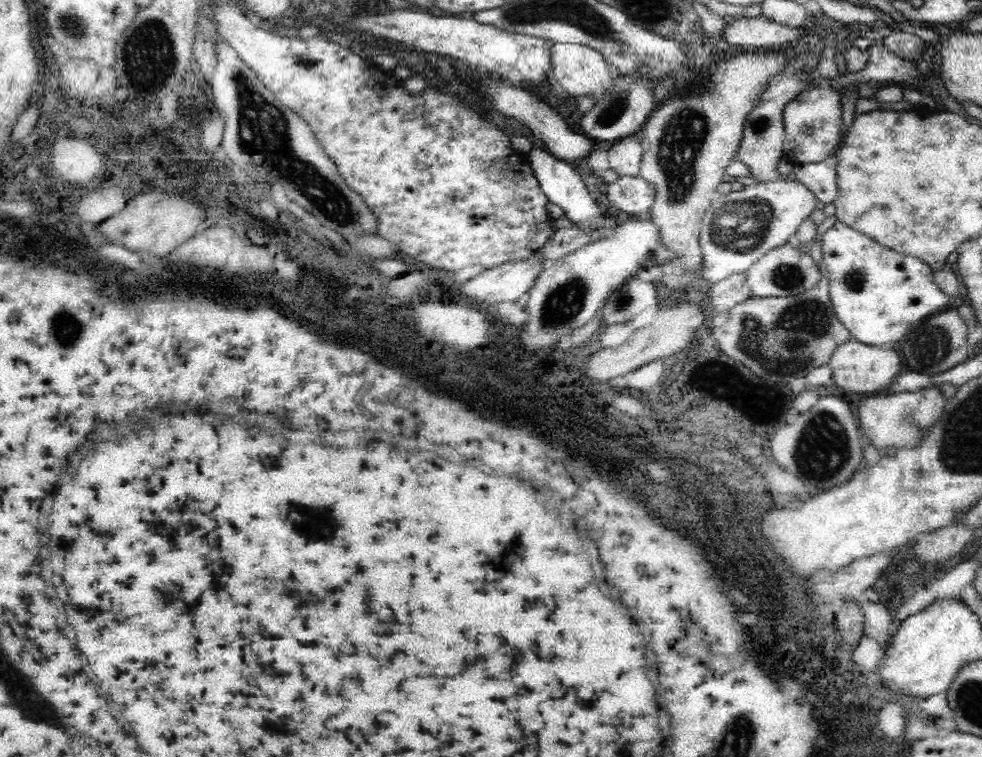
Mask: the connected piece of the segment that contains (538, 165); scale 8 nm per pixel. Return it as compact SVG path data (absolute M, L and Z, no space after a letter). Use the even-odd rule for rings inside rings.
M536 147L531 148L526 155L532 176L537 180L542 194L547 198L548 203L555 204L562 210L563 217L570 221L570 228L581 230L581 232L584 230L592 232L592 230L603 228L602 223L596 221L603 215L603 207L592 199L590 193L584 188L584 181L572 167Z

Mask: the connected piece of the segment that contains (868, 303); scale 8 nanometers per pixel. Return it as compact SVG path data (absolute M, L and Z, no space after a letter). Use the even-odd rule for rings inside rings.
M841 222L826 230L820 245L835 315L862 344L880 348L896 344L916 323L938 314L949 302L921 260L892 252Z

